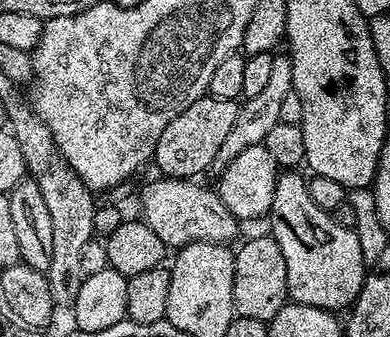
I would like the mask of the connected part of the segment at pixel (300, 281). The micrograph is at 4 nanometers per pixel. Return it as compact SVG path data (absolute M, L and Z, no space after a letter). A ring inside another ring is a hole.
M288 169L277 174L274 185L274 205L270 212L272 228L270 234L278 241L278 249L282 249L282 257L286 257L286 281L288 282L288 298L291 302L306 306L316 306L318 309L340 313L340 310L351 308L364 287L366 262L362 246L355 230L338 225L331 213L318 209L314 201L310 201L308 179L300 176L296 169Z

